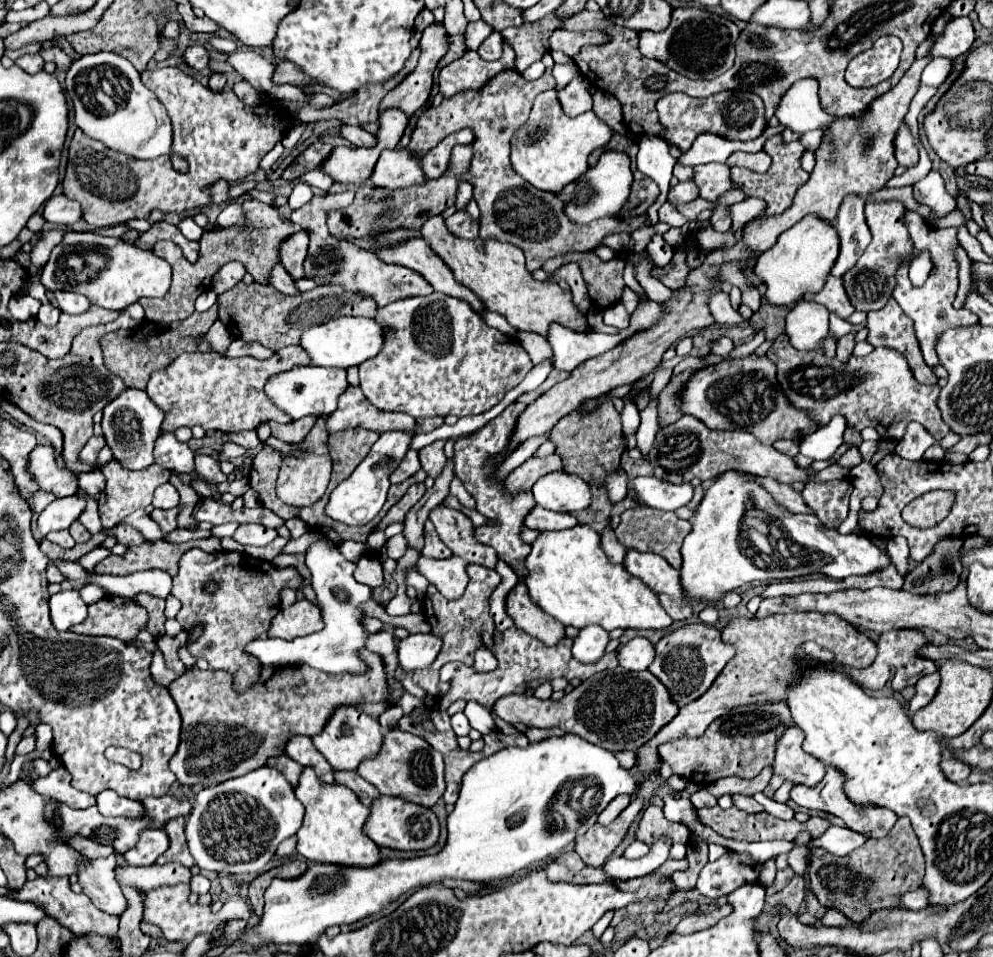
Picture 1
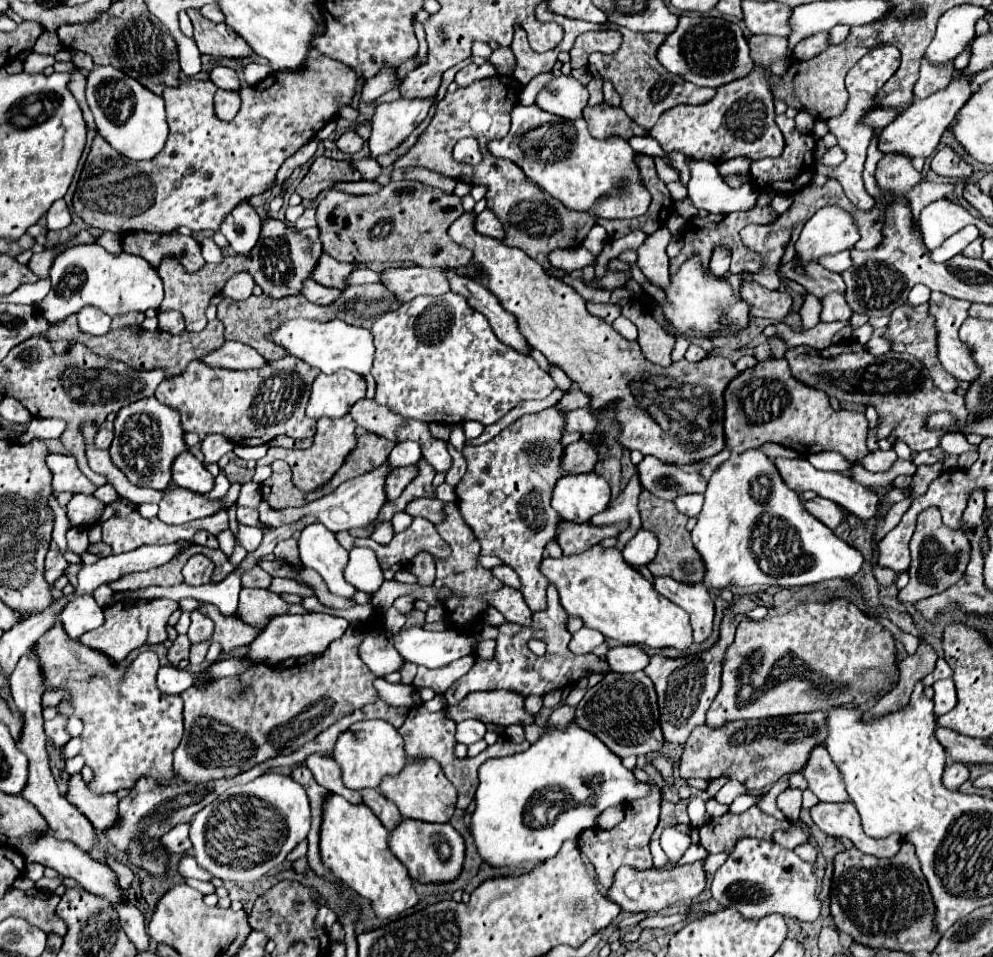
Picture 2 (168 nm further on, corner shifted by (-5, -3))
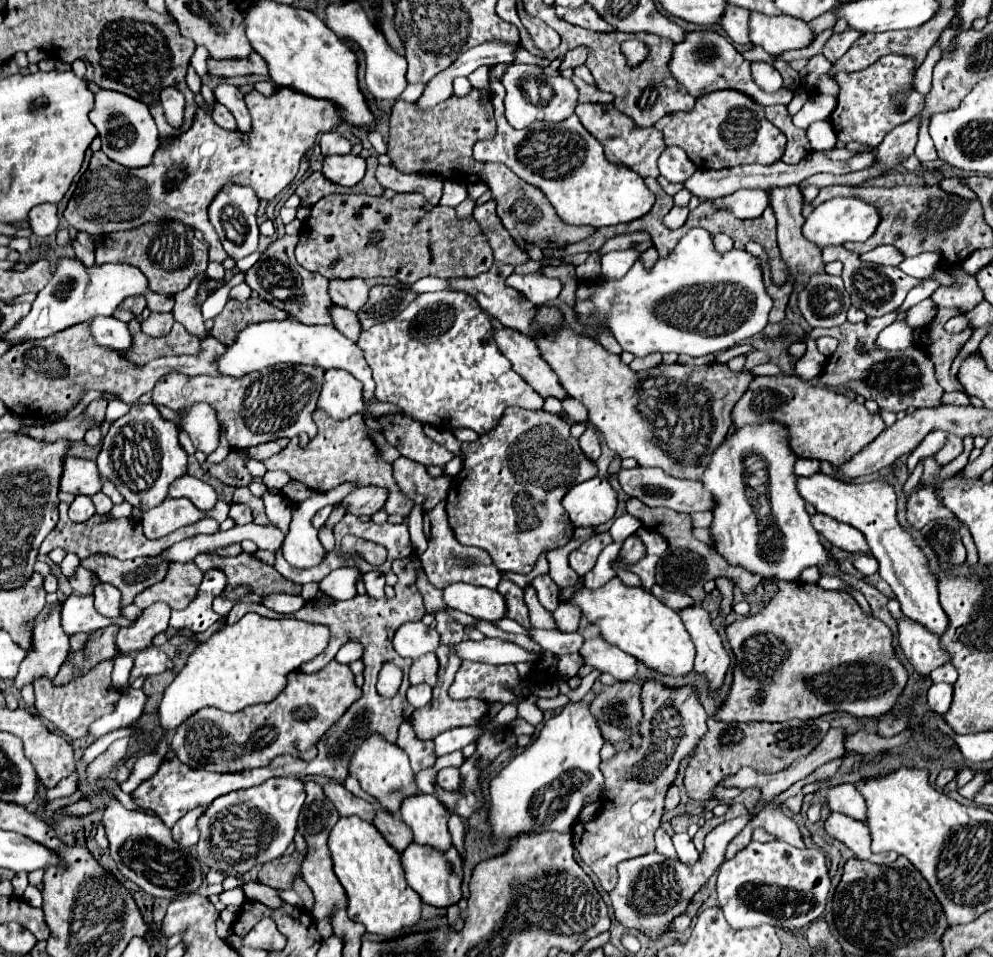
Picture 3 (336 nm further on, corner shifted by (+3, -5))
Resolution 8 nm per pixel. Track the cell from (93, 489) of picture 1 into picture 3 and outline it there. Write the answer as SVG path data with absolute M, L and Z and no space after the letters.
M98 492L98 494L94 494L92 496L92 502L94 502L94 506L96 506L96 512L98 514L108 514L110 510L112 510L112 500L106 496L106 494L102 494L102 492Z

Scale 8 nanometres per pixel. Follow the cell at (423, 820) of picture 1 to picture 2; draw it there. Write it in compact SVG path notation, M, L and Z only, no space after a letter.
M400 820L396 830L390 832L388 848L408 868L416 882L448 882L458 878L464 862L464 840L450 824L432 824L416 820Z

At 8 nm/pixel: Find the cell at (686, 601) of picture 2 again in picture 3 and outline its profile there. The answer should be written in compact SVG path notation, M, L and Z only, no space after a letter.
M702 606L684 608L680 616L696 646L694 672L702 674L708 682L710 694L716 694L724 684L726 672L730 668L730 654L726 652L722 638L718 636L708 612Z

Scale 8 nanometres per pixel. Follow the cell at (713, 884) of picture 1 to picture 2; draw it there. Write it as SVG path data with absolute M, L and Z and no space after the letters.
M742 838L736 844L736 848L728 856L728 860L716 870L710 890L712 890L712 898L720 906L736 908L746 918L762 918L766 914L778 912L778 914L786 914L786 916L792 916L792 918L798 918L798 920L812 922L820 914L820 902L816 898L818 882L814 878L812 864L802 862L792 850L784 850L774 842L766 842L766 840L758 840L758 838Z

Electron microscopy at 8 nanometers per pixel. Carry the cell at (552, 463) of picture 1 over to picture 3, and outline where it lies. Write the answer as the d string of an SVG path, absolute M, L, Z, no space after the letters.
M588 426L588 430L580 436L580 446L590 460L598 460L602 450L600 450L600 440L598 440L598 434L596 434L594 426Z

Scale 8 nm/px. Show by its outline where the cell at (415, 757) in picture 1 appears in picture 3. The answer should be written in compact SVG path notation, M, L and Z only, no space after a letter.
M418 794L406 798L400 808L400 818L414 832L414 842L432 846L440 852L452 848L450 832L446 826L448 816L450 812L430 794Z

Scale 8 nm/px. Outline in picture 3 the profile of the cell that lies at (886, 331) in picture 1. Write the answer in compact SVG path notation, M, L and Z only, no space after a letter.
M940 308L938 316L926 326L930 342L928 344L920 344L926 354L930 356L930 360L936 366L936 380L938 384L944 388L944 392L956 392L962 390L962 384L950 376L950 366L954 362L954 358L958 356L958 350L968 342L972 330L966 328L964 332L958 334L950 334L944 330L944 324L948 318L956 316L956 308Z

